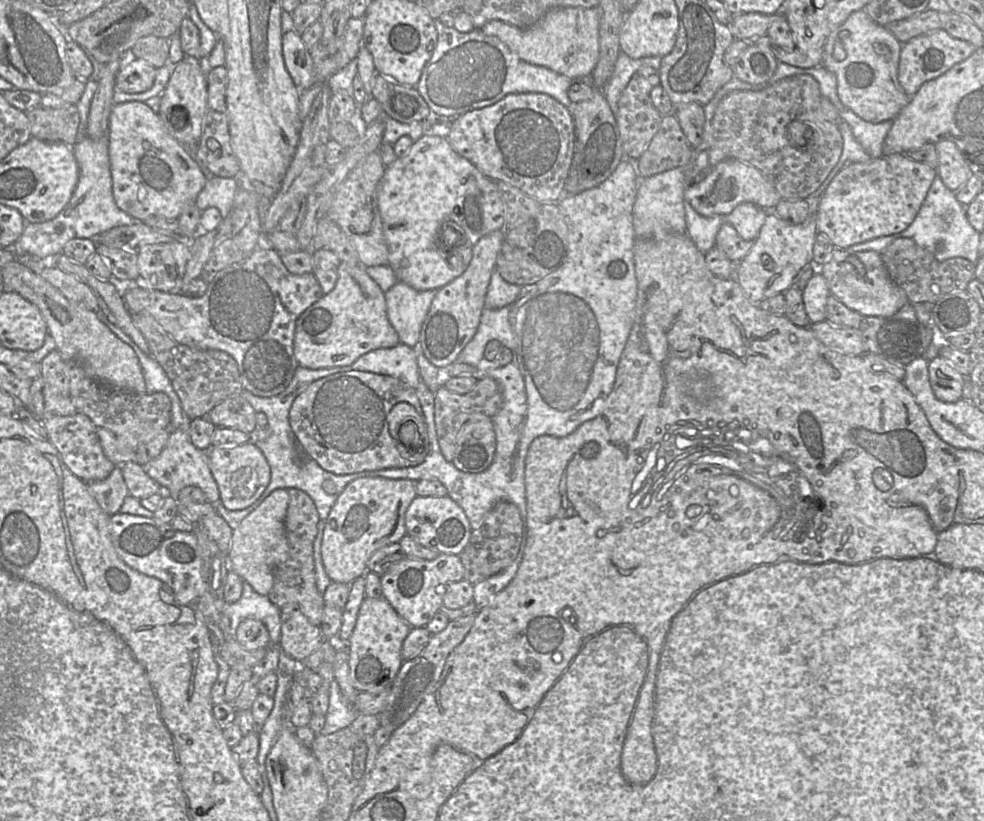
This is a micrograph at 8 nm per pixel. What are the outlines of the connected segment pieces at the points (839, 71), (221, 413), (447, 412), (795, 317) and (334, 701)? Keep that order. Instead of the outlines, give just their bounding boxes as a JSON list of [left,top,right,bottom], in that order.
[[821,10,911,123],[205,395,256,434],[434,376,502,460],[783,264,818,327],[319,680,357,735]]

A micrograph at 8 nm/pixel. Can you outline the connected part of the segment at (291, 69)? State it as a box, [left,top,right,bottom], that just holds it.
[282,32,314,89]

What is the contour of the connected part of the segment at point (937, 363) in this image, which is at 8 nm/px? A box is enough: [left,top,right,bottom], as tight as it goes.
[929,356,965,402]

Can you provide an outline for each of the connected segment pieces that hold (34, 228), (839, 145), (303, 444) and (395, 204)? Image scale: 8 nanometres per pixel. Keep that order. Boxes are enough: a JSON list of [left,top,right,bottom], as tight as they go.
[[9,80,137,266],[703,74,844,200],[289,370,422,475],[377,135,505,291]]

